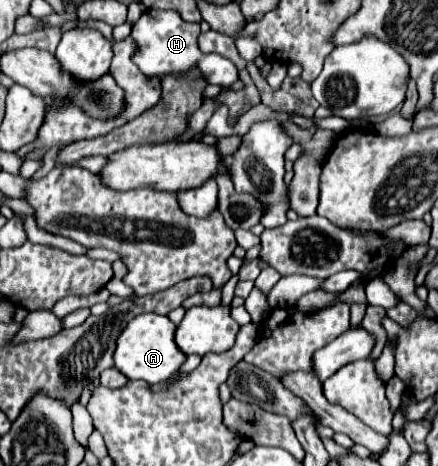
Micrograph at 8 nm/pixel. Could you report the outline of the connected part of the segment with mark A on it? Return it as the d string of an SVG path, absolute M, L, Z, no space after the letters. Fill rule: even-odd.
M149 312L131 320L117 338L117 348L113 352L115 368L123 372L129 380L145 380L147 384L157 384L167 380L185 362L183 352L175 346L175 324L161 314Z

